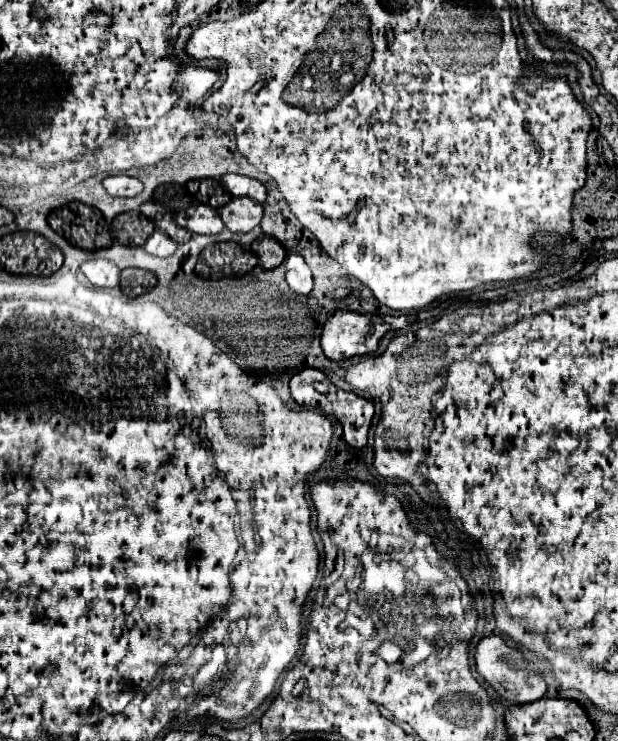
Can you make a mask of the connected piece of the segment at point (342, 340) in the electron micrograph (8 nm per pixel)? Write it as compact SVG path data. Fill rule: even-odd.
M336 310L324 324L322 350L330 360L342 362L374 352L388 332L390 326L382 316Z

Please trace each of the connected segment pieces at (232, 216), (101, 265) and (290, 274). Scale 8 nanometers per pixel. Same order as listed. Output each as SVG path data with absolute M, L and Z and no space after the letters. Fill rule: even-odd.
M232 198L220 208L220 216L230 232L250 232L260 224L264 206L252 198Z
M90 260L82 266L82 272L94 286L112 288L120 284L120 268L110 260Z
M300 254L286 256L286 282L298 294L310 294L312 272Z

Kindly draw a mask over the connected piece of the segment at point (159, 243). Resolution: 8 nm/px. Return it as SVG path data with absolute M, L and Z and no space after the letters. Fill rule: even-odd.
M156 228L154 234L146 240L144 250L148 254L154 254L154 256L160 256L160 258L168 258L168 256L172 256L176 252L176 246L178 244L168 234L164 234L160 228Z

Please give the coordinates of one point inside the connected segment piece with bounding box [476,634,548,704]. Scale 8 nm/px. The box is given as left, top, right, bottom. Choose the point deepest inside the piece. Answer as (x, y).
(503, 668)

